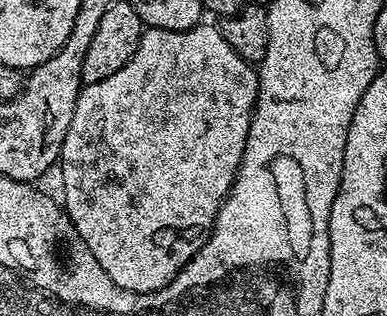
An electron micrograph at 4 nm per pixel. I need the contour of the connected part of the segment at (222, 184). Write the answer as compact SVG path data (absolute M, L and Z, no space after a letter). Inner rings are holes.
M199 23L184 31L147 28L132 59L128 59L128 63L124 63L124 67L116 71L116 75L108 75L108 79L100 79L100 83L83 84L79 89L76 111L72 111L72 123L68 123L68 135L64 135L60 158L62 193L66 196L64 212L70 218L77 240L84 242L96 263L104 267L108 279L112 279L116 287L124 287L124 291L160 291L160 287L167 285L181 269L186 268L186 264L193 259L196 251L200 251L200 247L204 247L210 232L214 230L216 215L234 186L234 176L238 174L242 162L248 139L250 114L258 98L258 70L251 62L240 59L240 55L236 55L232 47L228 47L217 24L206 24Z

